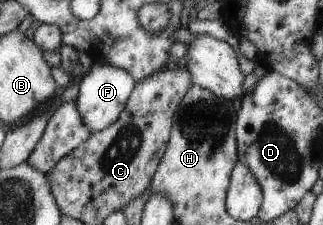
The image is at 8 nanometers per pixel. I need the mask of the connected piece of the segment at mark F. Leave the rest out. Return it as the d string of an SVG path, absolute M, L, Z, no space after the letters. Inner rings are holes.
M91 63L87 71L78 80L81 95L77 100L77 105L80 114L83 115L85 125L93 135L104 132L115 125L120 117L123 117L124 111L128 108L128 101L137 84L126 69L108 63L105 65Z

